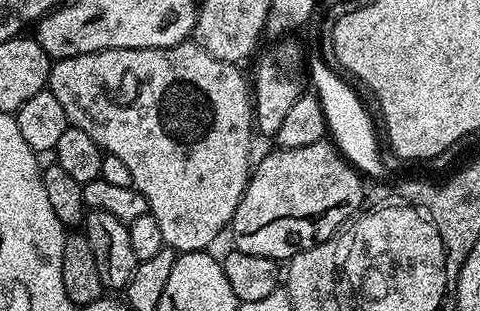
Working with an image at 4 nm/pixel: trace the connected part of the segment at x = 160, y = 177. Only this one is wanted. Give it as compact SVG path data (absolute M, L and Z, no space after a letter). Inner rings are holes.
M188 40L180 46L169 48L121 48L120 50L102 50L85 56L60 58L51 67L51 80L49 89L61 108L65 108L65 116L70 125L81 128L93 136L99 149L104 154L117 156L117 160L124 162L133 175L133 186L145 196L147 209L155 217L161 228L164 247L176 252L188 254L194 250L207 250L210 242L219 233L226 231L231 224L231 218L237 212L237 204L243 198L247 187L247 179L251 177L253 158L251 162L251 134L253 135L253 94L249 89L249 78L242 74L240 67L233 62L222 62L209 52L205 52L194 41Z

